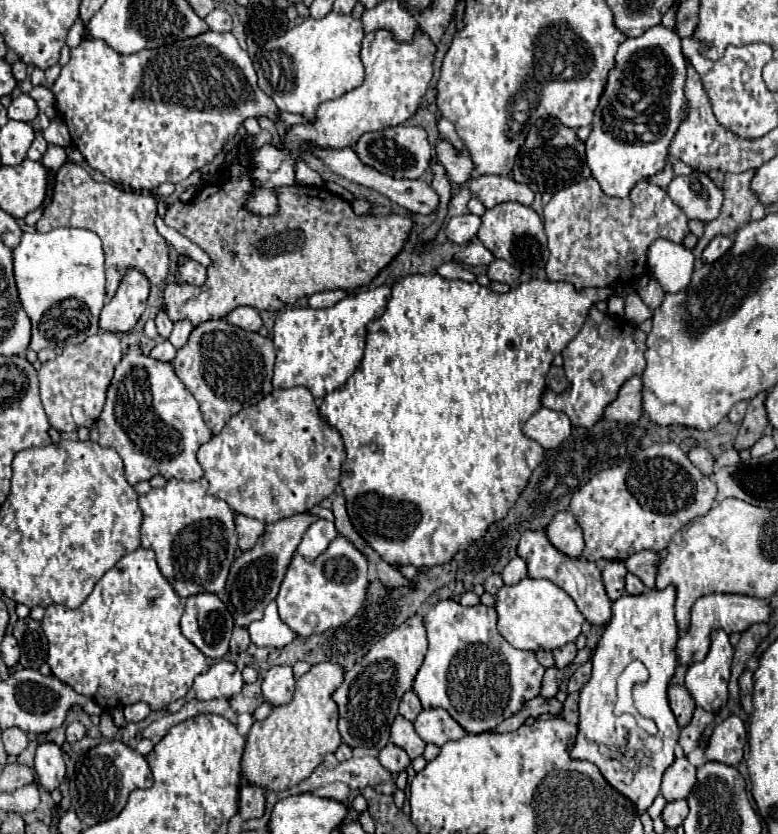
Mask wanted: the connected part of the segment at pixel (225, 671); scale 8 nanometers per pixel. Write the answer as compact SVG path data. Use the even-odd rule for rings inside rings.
M221 660L205 674L199 674L193 684L193 692L199 700L213 700L213 698L231 698L239 694L243 688L241 672L233 662Z

